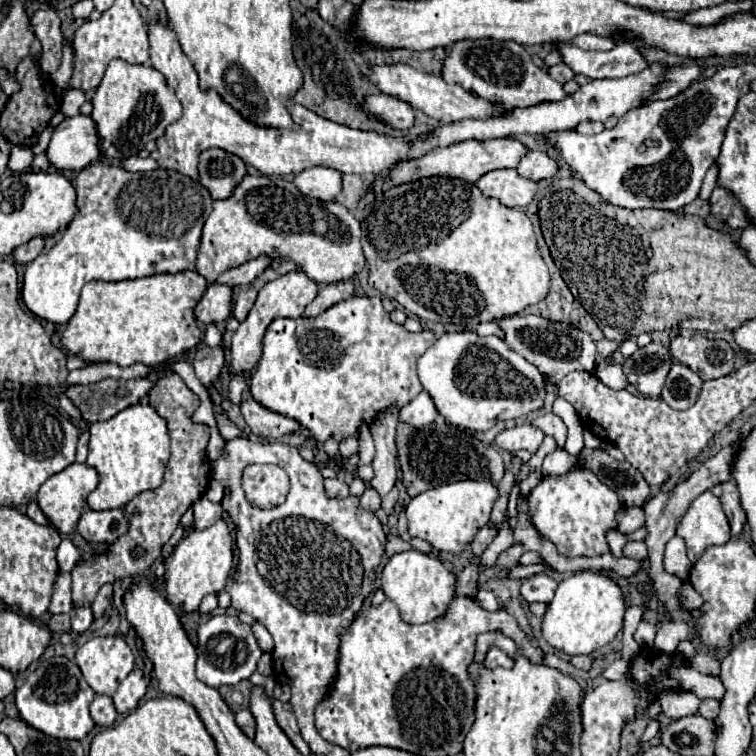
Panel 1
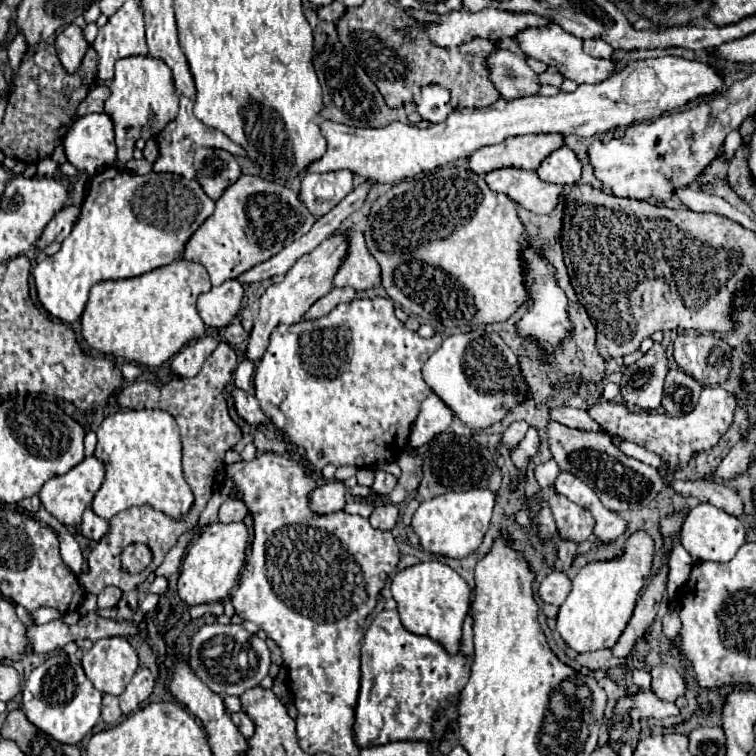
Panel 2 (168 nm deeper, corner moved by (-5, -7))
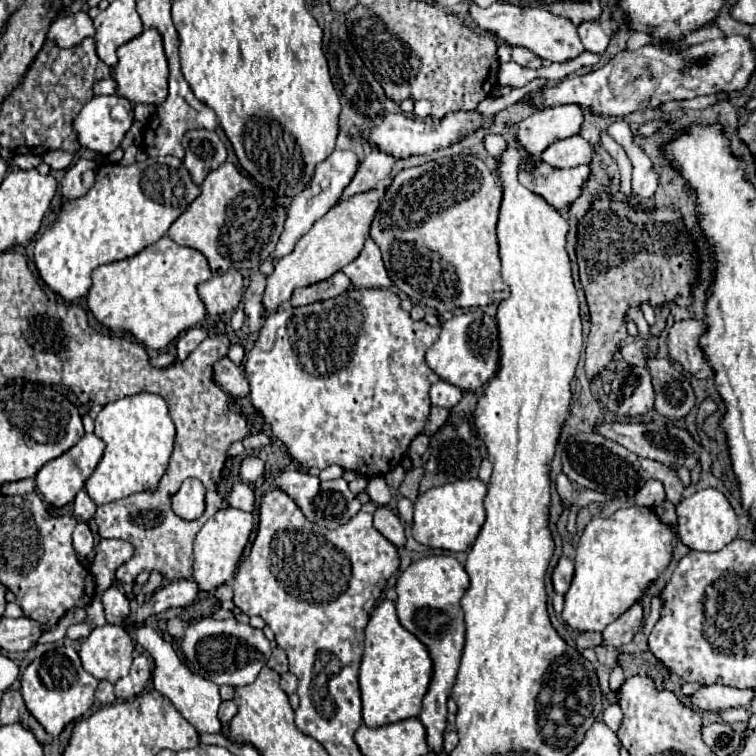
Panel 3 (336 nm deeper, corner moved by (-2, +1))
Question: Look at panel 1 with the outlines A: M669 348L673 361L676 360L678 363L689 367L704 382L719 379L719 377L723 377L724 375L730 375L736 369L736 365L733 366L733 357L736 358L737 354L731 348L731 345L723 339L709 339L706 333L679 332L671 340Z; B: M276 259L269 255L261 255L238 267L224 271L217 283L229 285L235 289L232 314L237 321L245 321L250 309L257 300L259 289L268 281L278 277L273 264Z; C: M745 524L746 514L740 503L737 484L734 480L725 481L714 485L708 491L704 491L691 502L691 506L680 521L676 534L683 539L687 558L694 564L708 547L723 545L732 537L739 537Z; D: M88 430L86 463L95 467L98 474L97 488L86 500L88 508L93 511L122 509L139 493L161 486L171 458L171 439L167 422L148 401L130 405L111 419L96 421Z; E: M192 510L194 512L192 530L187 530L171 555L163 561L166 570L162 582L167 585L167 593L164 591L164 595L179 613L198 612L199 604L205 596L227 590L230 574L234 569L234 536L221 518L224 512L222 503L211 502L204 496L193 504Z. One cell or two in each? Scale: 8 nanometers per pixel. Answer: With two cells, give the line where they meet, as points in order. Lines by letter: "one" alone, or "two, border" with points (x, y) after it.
A: one
B: two, border (272, 267), (268, 267), (251, 282), (239, 285), (236, 289)
C: two, border (710, 490), (720, 502), (728, 520), (732, 536)
D: one
E: two, border (221, 519), (209, 526), (192, 530)

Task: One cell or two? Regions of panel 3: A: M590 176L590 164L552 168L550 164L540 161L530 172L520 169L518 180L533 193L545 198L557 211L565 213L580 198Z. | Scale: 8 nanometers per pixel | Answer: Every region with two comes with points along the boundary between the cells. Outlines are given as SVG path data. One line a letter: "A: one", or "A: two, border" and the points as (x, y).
A: one

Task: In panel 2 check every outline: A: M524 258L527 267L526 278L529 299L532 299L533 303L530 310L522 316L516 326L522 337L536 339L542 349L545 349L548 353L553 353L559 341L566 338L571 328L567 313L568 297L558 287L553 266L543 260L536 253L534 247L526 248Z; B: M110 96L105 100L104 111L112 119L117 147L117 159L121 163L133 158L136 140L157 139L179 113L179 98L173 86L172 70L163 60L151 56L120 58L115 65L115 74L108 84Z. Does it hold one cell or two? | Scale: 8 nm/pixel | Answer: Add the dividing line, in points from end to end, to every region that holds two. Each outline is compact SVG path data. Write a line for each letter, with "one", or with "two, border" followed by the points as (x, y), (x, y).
A: one
B: one

